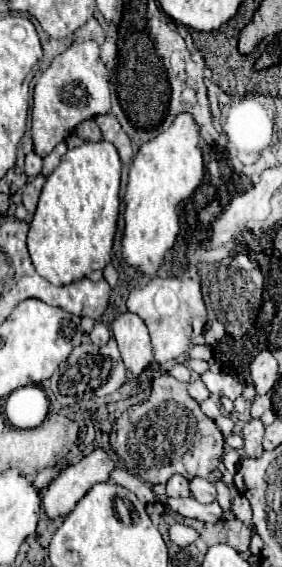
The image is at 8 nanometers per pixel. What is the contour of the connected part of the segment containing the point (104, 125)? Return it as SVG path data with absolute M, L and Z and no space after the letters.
M98 115L94 121L100 127L102 137L118 149L122 163L128 163L132 159L132 145L130 145L130 139L126 137L124 129L118 125L118 121L112 115Z

